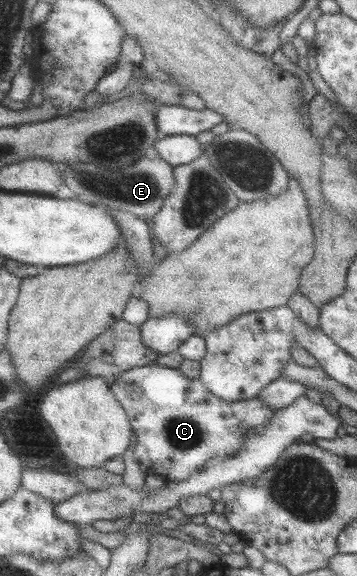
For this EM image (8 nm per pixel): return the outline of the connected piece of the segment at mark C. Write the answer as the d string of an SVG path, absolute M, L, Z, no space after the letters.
M157 362L125 371L112 388L114 389L115 396L120 400L120 403L126 408L127 414L130 416L132 428L137 438L136 449L134 450L135 456L141 460L146 475L157 474L167 480L171 479L178 482L189 480L196 472L203 470L212 458L230 458L230 456L236 456L238 452L242 452L242 448L244 448L248 436L250 436L252 432L264 432L268 424L272 421L272 418L274 418L279 411L270 407L261 397L237 402L223 400L223 397L217 396L214 392L211 392L211 389L207 388L207 385L199 377L192 379L184 372L181 372L181 369L163 366Z

